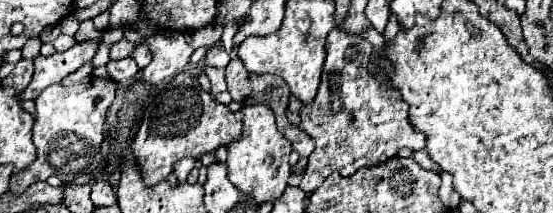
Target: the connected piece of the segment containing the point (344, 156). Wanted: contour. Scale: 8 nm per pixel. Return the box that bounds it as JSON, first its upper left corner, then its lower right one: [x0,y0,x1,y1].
[300,29,426,193]

